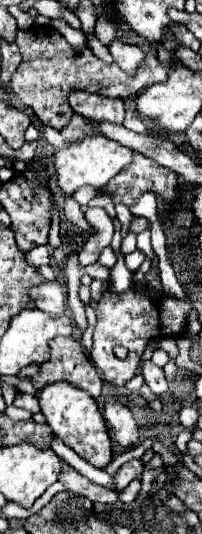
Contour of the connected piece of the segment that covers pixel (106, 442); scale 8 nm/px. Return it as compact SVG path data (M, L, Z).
M56 382L52 386L40 388L36 392L36 398L40 402L40 412L46 416L46 422L52 432L80 458L88 460L96 468L104 468L112 460L112 446L106 422L98 410L96 400L88 392L74 388L68 382Z

